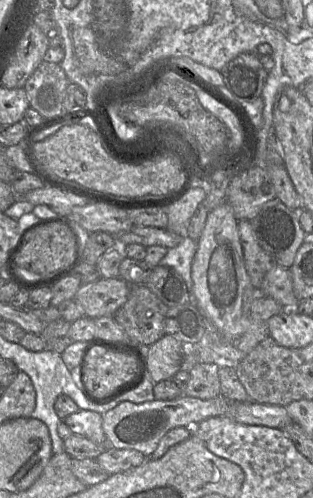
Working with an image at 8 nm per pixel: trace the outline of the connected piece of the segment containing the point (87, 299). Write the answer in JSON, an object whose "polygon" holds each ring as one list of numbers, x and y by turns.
{"polygon":[[120,276,100,277,96,281,81,284,74,300,82,306,85,316,113,316,126,302,129,292,130,284]]}

